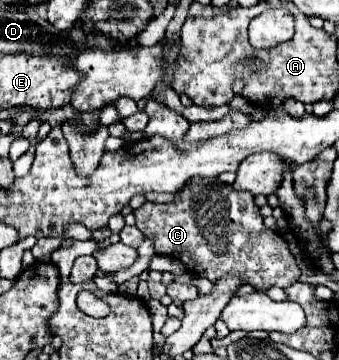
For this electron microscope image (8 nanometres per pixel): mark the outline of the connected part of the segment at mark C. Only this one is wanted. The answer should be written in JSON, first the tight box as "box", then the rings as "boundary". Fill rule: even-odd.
{"box":[135,184,301,292],"boundary":[[[187,184],[185,190],[177,194],[177,200],[173,204],[143,204],[135,212],[137,228],[149,236],[155,236],[155,252],[173,256],[181,260],[187,270],[195,276],[207,278],[213,284],[221,280],[225,274],[237,274],[241,278],[241,284],[253,286],[257,292],[267,292],[271,286],[287,288],[293,282],[299,280],[301,270],[297,268],[297,262],[293,254],[287,248],[287,242],[281,234],[265,228],[263,216],[259,214],[259,208],[255,204],[253,194],[233,190],[231,184]]]}

